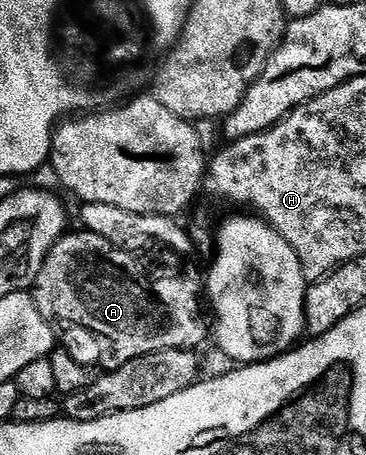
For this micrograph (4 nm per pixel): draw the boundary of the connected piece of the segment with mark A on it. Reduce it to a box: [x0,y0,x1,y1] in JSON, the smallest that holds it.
[31,230,207,370]

